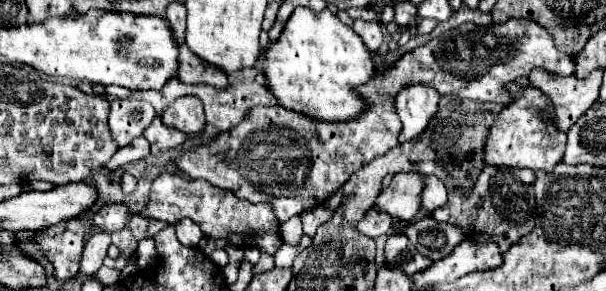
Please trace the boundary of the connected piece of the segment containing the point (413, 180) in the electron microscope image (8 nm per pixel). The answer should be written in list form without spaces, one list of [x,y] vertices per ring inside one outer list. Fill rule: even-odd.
[[[397,173],[391,185],[377,195],[375,207],[379,207],[379,211],[387,211],[391,217],[413,219],[421,209],[421,189],[421,175]]]

